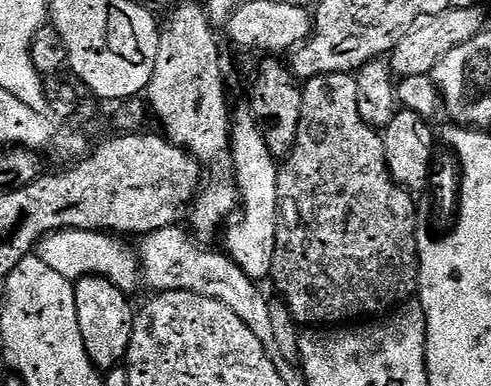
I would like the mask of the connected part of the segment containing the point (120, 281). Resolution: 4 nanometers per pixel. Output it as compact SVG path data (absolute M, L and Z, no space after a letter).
M62 229L59 233L49 233L36 246L36 256L52 271L64 275L64 279L77 282L82 277L103 277L127 295L134 295L138 284L143 284L142 267L137 252L125 245L125 240L108 233L93 233L83 229Z

